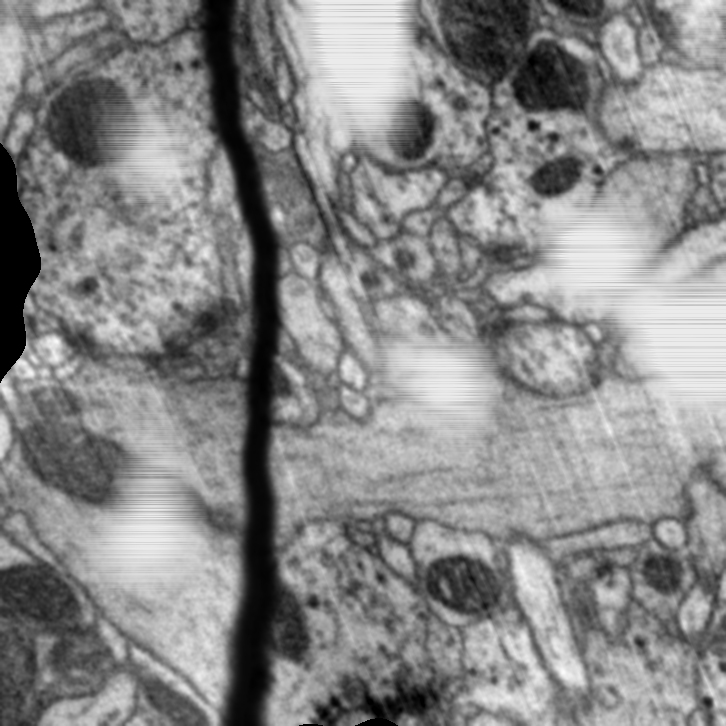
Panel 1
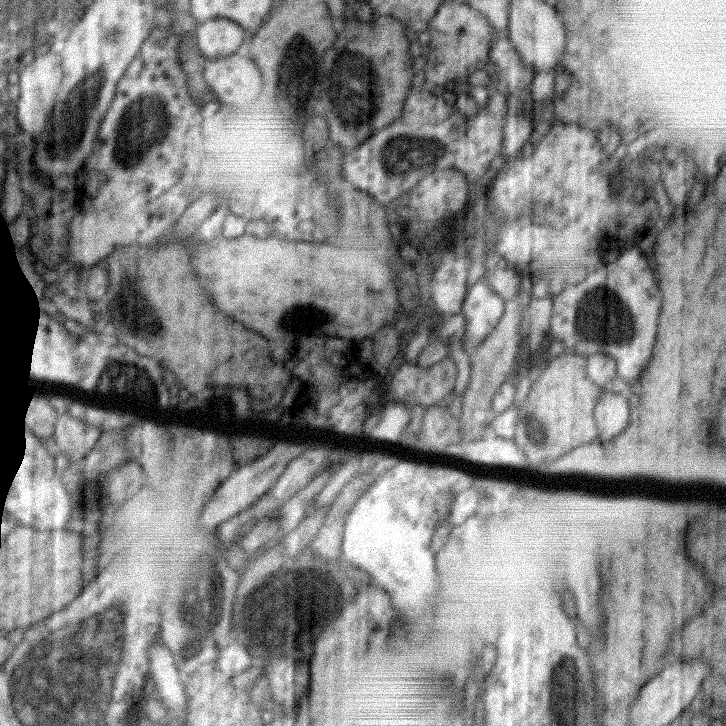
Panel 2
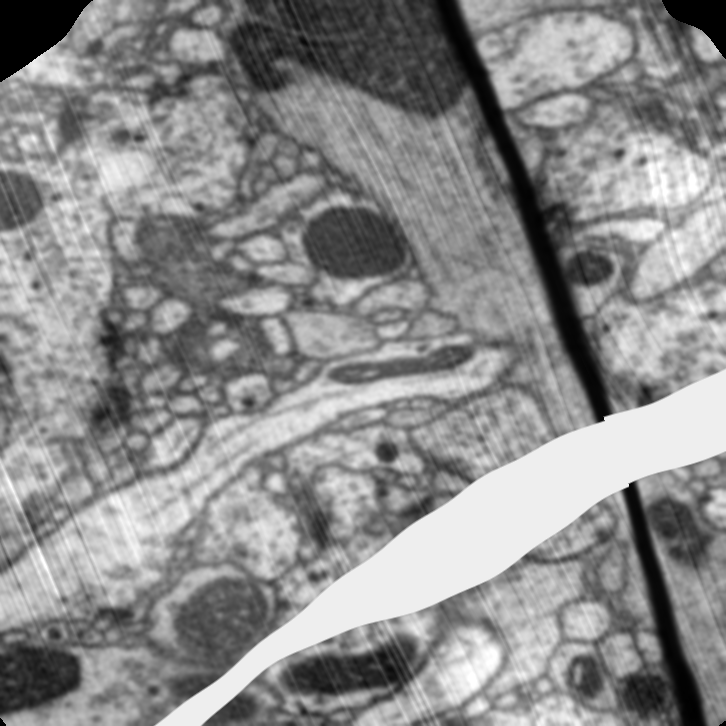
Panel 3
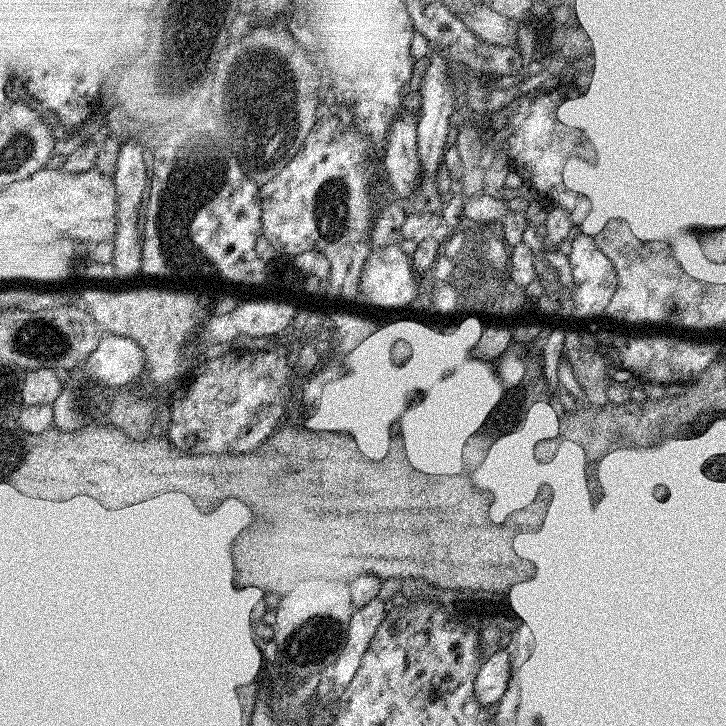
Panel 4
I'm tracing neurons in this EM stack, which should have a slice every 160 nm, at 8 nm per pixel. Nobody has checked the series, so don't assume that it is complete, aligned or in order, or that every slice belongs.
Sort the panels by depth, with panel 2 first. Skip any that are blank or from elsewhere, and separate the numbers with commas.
2, 1, 4, 3

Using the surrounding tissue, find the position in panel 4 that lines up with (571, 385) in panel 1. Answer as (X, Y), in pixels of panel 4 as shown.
(209, 430)

